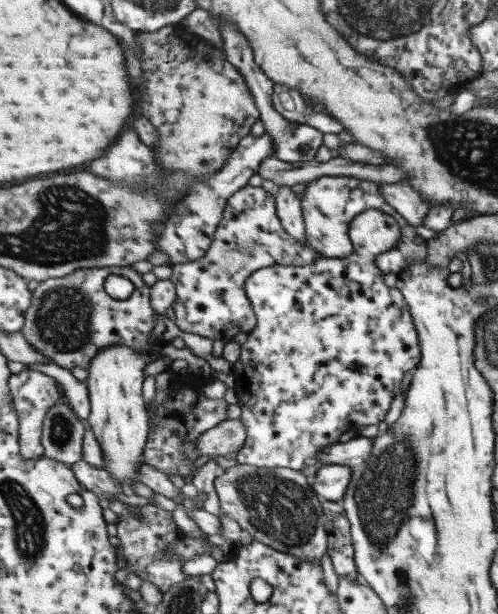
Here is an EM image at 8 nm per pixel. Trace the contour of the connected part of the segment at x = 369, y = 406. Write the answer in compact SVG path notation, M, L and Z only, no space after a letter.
M368 210L361 213L352 221L350 227L350 237L356 246L356 255L345 259L333 257L317 256L317 261L305 267L285 267L285 265L273 265L265 267L253 273L252 277L246 282L248 297L252 299L253 308L258 318L257 328L249 334L248 340L242 345L240 358L233 365L234 376L243 381L241 387L245 387L241 395L242 420L248 430L248 441L245 447L235 454L237 463L247 463L261 468L289 468L301 471L309 465L317 463L319 453L341 441L341 435L352 430L357 431L366 425L378 426L385 422L389 409L396 399L401 386L401 381L409 376L421 361L421 347L419 347L419 335L415 329L410 308L406 303L405 297L398 288L389 287L385 283L385 272L375 263L377 255L385 254L399 242L401 242L401 227L399 222L388 213L381 210Z

